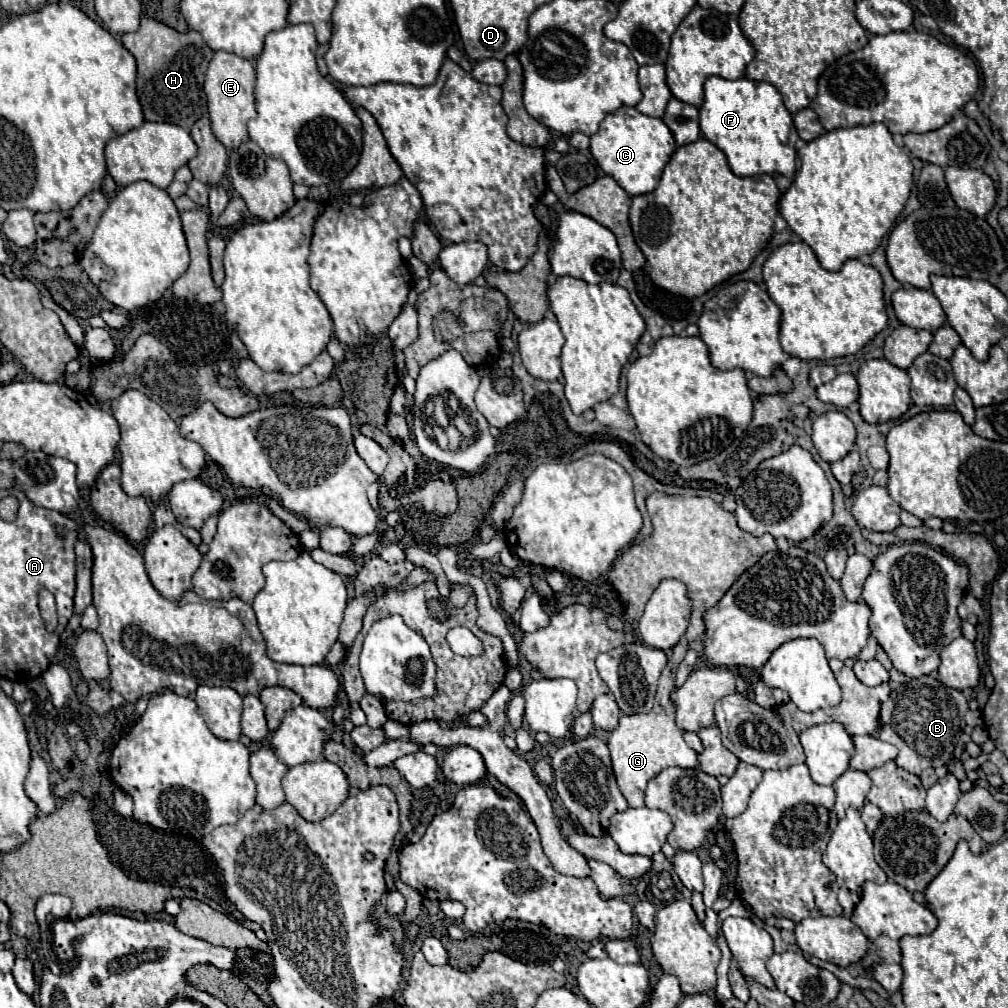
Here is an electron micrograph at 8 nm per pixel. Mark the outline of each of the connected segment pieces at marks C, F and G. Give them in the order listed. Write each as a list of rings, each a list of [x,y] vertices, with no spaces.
[[[620,107],[606,115],[598,133],[590,137],[590,151],[602,171],[616,179],[616,183],[634,197],[652,193],[658,187],[662,169],[676,151],[676,141],[662,119],[642,115],[636,107]]]
[[[710,77],[704,83],[704,103],[700,107],[700,131],[710,143],[714,143],[720,151],[724,151],[730,169],[738,177],[752,177],[766,173],[766,175],[784,175],[792,179],[796,173],[798,131],[794,127],[790,111],[782,103],[782,95],[770,83],[752,81],[746,77],[740,77],[736,81]]]
[[[682,639],[674,647],[672,659],[668,661],[668,665],[660,677],[654,709],[644,715],[622,715],[618,729],[610,731],[610,735],[608,735],[608,747],[612,753],[614,775],[616,775],[620,791],[626,797],[626,801],[630,803],[630,807],[644,807],[644,789],[646,789],[648,781],[652,777],[656,777],[668,765],[684,767],[684,769],[698,767],[698,753],[686,745],[686,741],[682,739],[682,731],[676,727],[676,721],[674,721],[674,701],[672,701],[672,693],[676,689],[674,675],[676,675],[678,663],[686,655],[686,649],[688,649],[686,639]]]

